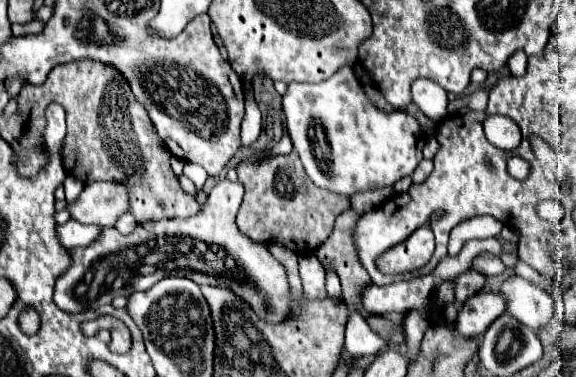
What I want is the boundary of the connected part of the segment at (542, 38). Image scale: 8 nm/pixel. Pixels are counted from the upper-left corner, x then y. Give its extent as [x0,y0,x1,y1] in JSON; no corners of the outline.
[524,28,550,56]

